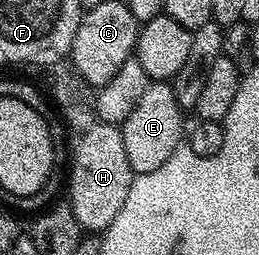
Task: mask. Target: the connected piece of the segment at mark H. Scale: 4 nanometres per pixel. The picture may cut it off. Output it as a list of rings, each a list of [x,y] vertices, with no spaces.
[[[92,124],[80,133],[77,149],[73,152],[73,169],[69,172],[69,197],[67,203],[89,234],[101,234],[111,226],[115,214],[123,206],[133,185],[134,172],[127,162],[127,150],[123,150],[123,138],[116,124]]]

